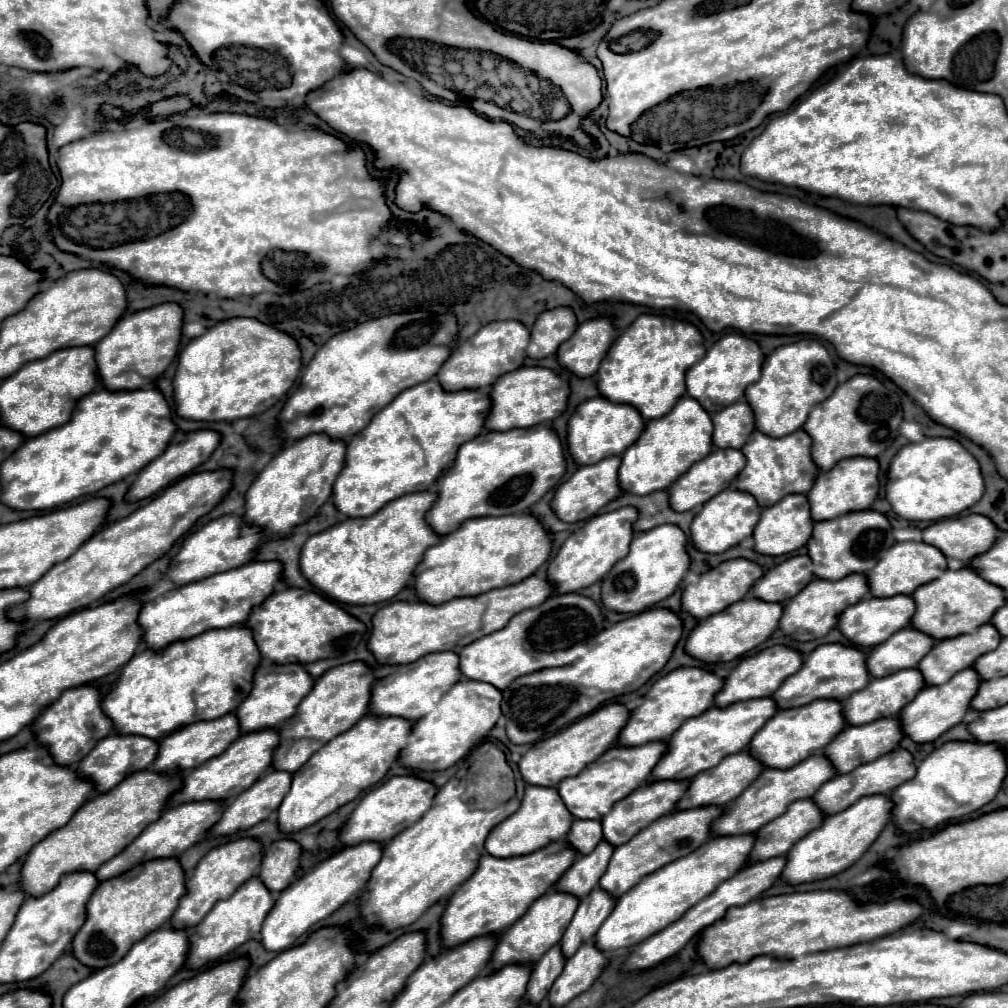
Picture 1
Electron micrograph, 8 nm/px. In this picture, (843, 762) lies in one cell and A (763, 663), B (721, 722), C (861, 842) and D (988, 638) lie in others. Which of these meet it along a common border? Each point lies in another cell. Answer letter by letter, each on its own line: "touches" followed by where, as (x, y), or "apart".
A: apart
B: apart
C: apart
D: apart

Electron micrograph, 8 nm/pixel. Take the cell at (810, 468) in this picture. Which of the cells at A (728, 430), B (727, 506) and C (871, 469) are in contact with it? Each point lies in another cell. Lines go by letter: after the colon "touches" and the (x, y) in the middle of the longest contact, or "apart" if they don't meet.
A: touches (747, 439)
B: touches (748, 494)
C: touches (813, 482)

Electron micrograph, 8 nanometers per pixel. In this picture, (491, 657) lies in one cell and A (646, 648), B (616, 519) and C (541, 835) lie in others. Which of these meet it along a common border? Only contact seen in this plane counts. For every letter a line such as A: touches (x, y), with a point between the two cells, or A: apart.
A: touches (542, 669)
B: touches (566, 592)
C: apart

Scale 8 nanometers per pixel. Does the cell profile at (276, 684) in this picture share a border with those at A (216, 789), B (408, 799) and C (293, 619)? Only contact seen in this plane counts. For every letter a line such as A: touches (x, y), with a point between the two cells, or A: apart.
A: touches (261, 730)
B: apart
C: touches (283, 663)

